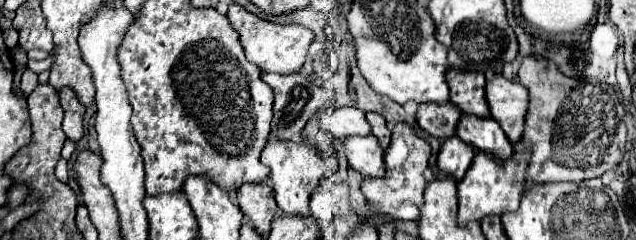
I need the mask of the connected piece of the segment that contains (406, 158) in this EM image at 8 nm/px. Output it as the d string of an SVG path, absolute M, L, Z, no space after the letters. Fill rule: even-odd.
M367 113L367 121L371 125L371 135L377 137L381 149L387 149L387 155L393 155L389 157L391 163L395 163L395 157L399 159L399 175L403 175L403 185L399 189L391 189L387 187L387 181L385 179L363 179L361 183L361 191L363 195L367 197L367 203L371 207L373 213L377 215L385 215L387 219L399 219L399 221L417 221L421 211L421 203L423 203L423 191L425 191L425 179L423 179L423 173L427 169L427 161L429 161L429 153L431 153L431 147L421 139L417 137L405 123L399 123L395 125L393 129L393 137L391 137L391 131L387 129L387 123L381 115L377 113Z

